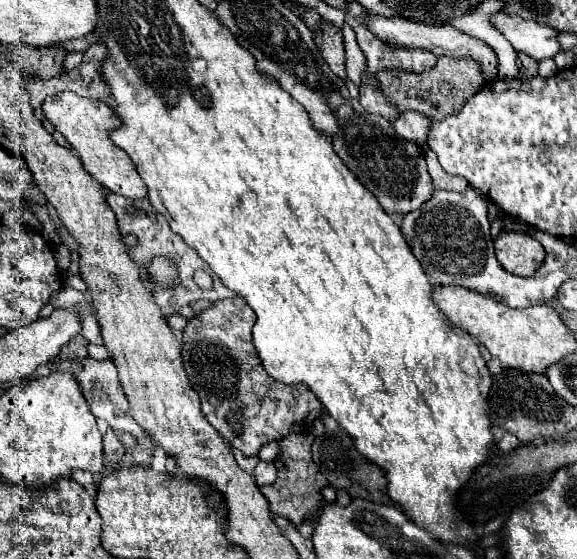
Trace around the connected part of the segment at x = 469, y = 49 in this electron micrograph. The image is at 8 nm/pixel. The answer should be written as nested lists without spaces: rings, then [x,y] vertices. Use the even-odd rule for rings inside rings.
[[[369,16],[369,24],[367,28],[379,38],[379,40],[387,40],[393,42],[397,46],[411,46],[411,48],[427,48],[431,50],[435,56],[451,56],[451,58],[471,58],[481,66],[483,78],[485,80],[493,80],[497,76],[497,54],[495,50],[481,42],[475,40],[459,30],[455,30],[453,26],[433,26],[433,24],[421,24],[421,22],[413,22],[413,20],[405,20],[405,18],[385,18],[385,16]]]

